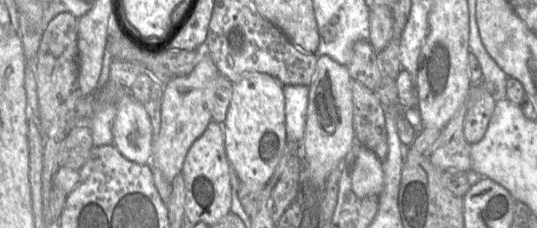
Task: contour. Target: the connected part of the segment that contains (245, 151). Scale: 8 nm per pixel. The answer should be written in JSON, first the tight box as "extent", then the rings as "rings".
{"extent":[223,72,287,190],"rings":[[[259,72],[245,73],[238,82],[232,84],[231,102],[223,123],[226,156],[241,182],[251,190],[263,190],[287,145],[283,85],[274,77]]]}

